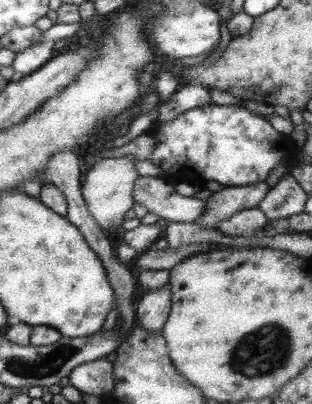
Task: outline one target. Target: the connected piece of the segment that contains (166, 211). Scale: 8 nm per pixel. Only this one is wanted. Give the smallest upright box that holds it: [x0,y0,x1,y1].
[132,175,204,222]

